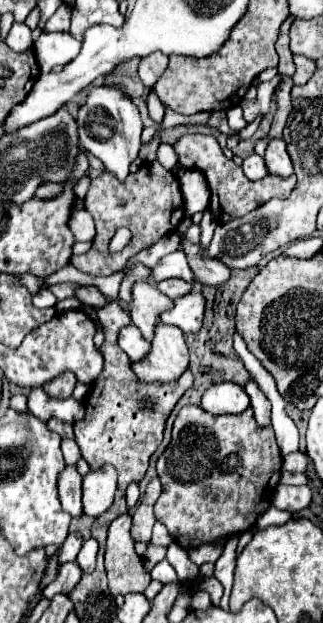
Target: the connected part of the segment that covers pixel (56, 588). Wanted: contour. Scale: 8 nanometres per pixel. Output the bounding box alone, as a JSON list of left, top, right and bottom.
[44,562,82,598]

